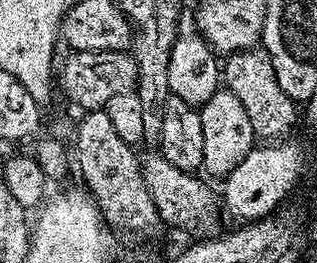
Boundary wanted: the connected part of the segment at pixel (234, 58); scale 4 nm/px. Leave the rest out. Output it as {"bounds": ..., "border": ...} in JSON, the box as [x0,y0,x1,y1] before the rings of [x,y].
{"bounds":[220,45,295,141],"border":[[[259,45],[247,51],[233,51],[225,56],[220,67],[220,79],[225,90],[236,93],[240,105],[248,112],[248,121],[252,121],[255,136],[262,141],[278,141],[294,127],[295,100],[280,89],[280,81],[276,81],[276,69],[272,69],[272,57],[268,57],[266,48]]]}

